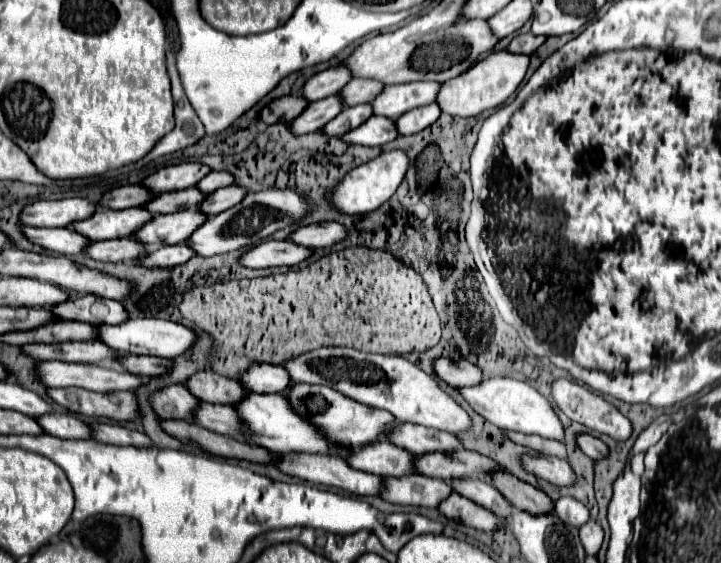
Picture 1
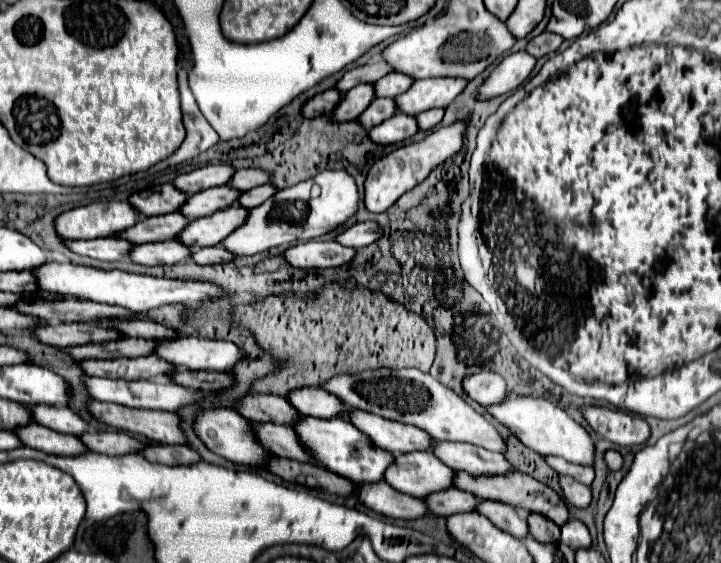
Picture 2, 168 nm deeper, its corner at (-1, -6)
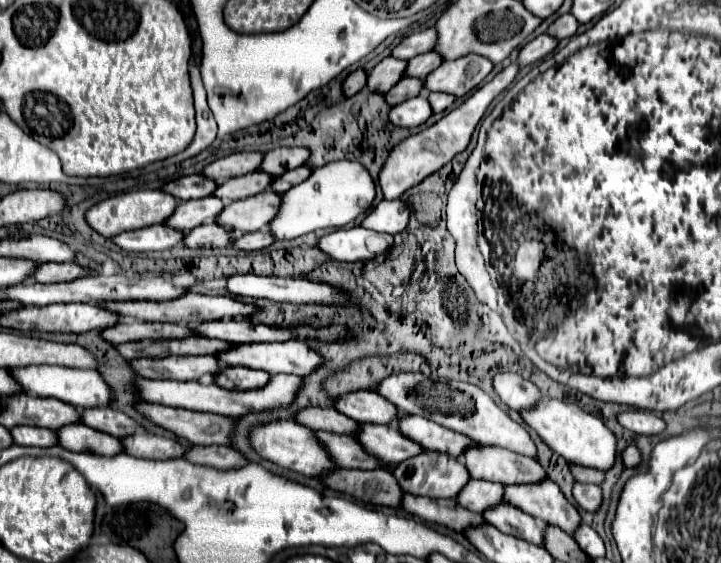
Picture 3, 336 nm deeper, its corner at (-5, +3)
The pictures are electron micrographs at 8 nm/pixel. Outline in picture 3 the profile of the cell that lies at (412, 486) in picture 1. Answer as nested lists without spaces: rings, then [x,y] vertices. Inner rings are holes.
[[[471,479],[467,487],[455,497],[455,501],[475,513],[485,511],[491,505],[497,505],[503,501],[503,485],[493,483],[493,481],[481,481],[481,479]]]

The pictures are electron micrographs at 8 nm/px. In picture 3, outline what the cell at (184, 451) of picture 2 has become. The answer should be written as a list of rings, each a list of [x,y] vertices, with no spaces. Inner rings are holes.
[[[191,445],[189,451],[185,451],[183,459],[191,463],[199,463],[199,465],[209,465],[215,469],[247,465],[247,459],[241,453],[237,453],[231,447],[223,447],[223,445],[207,445],[207,447]]]

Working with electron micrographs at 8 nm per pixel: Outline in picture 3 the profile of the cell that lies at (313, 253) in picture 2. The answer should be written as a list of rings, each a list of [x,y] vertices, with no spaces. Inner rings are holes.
[[[363,227],[337,229],[323,235],[317,247],[335,261],[365,261],[373,259],[393,245],[393,237],[387,233],[375,233]]]

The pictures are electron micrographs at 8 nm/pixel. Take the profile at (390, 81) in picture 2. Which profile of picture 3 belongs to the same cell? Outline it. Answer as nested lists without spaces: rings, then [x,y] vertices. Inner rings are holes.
[[[435,51],[423,53],[423,55],[417,55],[415,59],[409,59],[409,61],[407,61],[407,71],[405,71],[405,75],[407,75],[407,77],[425,79],[425,77],[427,77],[433,69],[437,69],[441,63],[443,63],[443,59],[441,59]]]

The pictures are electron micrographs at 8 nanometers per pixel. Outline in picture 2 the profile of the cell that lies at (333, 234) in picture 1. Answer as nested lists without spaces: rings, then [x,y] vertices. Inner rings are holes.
[[[359,222],[355,226],[351,226],[349,230],[345,230],[343,234],[339,234],[335,240],[339,244],[347,244],[351,248],[361,248],[361,246],[369,246],[373,242],[377,242],[383,236],[383,230],[377,222]]]

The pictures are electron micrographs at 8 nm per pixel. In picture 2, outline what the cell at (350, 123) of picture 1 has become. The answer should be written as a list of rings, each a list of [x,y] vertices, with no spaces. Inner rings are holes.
[[[375,98],[371,102],[371,106],[367,108],[367,112],[363,112],[363,116],[359,116],[357,120],[367,128],[371,130],[373,126],[381,124],[383,120],[391,118],[393,114],[397,112],[397,104],[393,98]]]

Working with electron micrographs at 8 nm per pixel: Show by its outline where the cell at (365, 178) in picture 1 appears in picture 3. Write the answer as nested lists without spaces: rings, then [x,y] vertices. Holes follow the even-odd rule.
[[[513,63],[509,67],[505,67],[501,73],[497,73],[489,83],[485,83],[481,89],[477,89],[469,99],[465,99],[459,107],[455,107],[453,111],[445,113],[435,125],[427,127],[425,131],[411,135],[407,139],[403,139],[401,143],[397,143],[389,157],[385,159],[381,171],[379,171],[379,185],[383,191],[383,197],[387,201],[391,199],[399,199],[407,189],[411,189],[413,185],[421,183],[425,177],[429,177],[431,173],[439,171],[445,163],[449,163],[457,153],[465,151],[465,147],[471,141],[471,135],[479,123],[479,119],[483,117],[483,113],[487,111],[487,107],[491,105],[491,101],[513,83],[515,75],[517,75],[519,67]]]

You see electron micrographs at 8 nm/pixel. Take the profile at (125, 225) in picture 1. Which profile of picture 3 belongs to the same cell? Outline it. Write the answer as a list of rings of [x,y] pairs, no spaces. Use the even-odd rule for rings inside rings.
[[[203,197],[197,201],[179,201],[179,207],[175,207],[171,219],[165,219],[163,225],[187,233],[201,223],[213,221],[213,217],[221,213],[221,209],[223,201],[215,197]]]

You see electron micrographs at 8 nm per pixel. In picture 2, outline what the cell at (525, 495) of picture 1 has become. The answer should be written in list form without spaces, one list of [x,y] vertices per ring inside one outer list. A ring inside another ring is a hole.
[[[529,514],[527,522],[529,522],[529,532],[531,532],[531,536],[537,542],[541,542],[541,544],[555,544],[559,540],[559,526],[549,522],[549,520],[545,520],[543,516]]]

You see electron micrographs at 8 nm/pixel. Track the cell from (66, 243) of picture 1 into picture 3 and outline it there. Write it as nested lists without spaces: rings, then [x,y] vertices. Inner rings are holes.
[[[151,225],[139,231],[125,231],[121,235],[111,237],[111,241],[123,251],[145,253],[145,251],[163,251],[167,247],[171,249],[179,245],[183,237],[185,237],[183,231],[173,231],[165,225]]]

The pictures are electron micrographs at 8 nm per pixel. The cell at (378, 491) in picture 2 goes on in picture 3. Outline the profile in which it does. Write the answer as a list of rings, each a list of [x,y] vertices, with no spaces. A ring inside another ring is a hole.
[[[405,493],[401,499],[401,507],[411,513],[419,515],[425,521],[441,523],[453,531],[463,531],[465,527],[483,523],[483,517],[479,513],[467,511],[459,507],[459,503],[453,499],[427,499],[427,497],[415,497],[411,493]]]

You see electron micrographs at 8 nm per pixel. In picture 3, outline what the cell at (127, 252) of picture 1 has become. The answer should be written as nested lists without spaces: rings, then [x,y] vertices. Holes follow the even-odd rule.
[[[203,223],[195,229],[191,229],[185,239],[183,245],[189,249],[217,249],[217,247],[227,247],[229,239],[231,239],[231,229],[225,229],[217,223]]]

